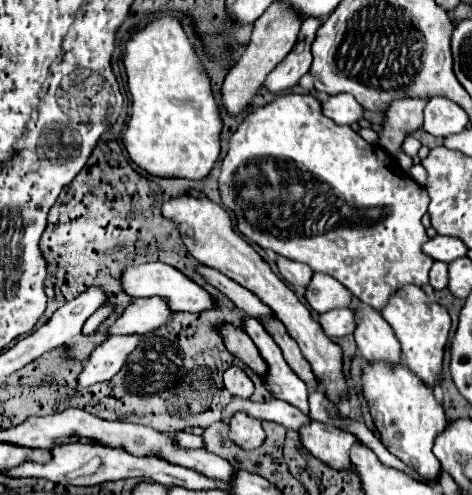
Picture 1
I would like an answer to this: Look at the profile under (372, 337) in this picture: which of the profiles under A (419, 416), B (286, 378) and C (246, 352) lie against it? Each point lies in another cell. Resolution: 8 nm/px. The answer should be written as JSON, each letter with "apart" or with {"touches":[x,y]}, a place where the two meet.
{"A":{"touches":[385,363]},"B":"apart","C":"apart"}

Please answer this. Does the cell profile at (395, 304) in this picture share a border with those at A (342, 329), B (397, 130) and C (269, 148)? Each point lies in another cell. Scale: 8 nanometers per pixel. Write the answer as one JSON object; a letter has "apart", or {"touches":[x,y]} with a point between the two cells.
{"A":"apart","B":"apart","C":{"touches":[399,289]}}

